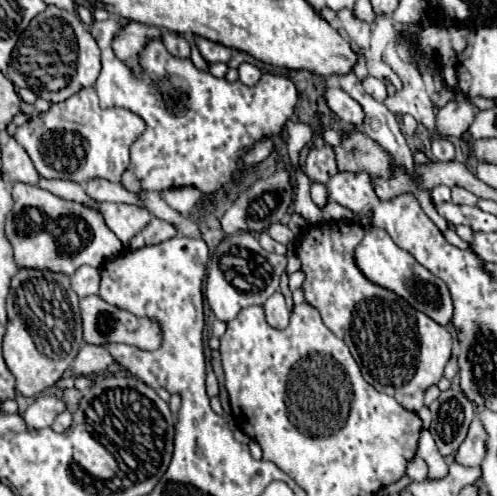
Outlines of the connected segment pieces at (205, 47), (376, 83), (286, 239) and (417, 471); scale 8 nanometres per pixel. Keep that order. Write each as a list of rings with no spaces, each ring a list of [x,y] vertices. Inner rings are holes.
[[[197,38],[197,44],[201,50],[201,56],[209,62],[227,62],[231,58],[231,50],[223,44],[215,44],[207,38]]]
[[[367,76],[363,82],[363,88],[367,94],[371,94],[377,102],[383,102],[387,98],[387,90],[385,90],[385,84],[379,80],[379,78],[373,78],[373,76]]]
[[[271,224],[271,228],[267,232],[271,234],[273,240],[277,240],[281,244],[291,244],[295,240],[295,234],[285,224]]]
[[[415,460],[407,466],[407,478],[413,480],[425,480],[427,478],[427,464],[423,460]]]

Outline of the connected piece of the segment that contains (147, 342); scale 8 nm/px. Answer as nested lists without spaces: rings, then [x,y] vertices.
[[[99,296],[81,298],[81,318],[83,318],[83,338],[89,344],[103,346],[105,342],[123,342],[139,350],[155,350],[163,342],[163,334],[159,332],[159,324],[155,320],[137,318],[125,310],[105,304]]]

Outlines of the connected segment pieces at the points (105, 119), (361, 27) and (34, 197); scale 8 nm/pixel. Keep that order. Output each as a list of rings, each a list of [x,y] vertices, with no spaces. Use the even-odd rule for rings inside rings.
[[[91,86],[81,88],[63,102],[51,104],[47,112],[31,116],[17,128],[15,140],[25,148],[43,178],[63,178],[79,184],[91,178],[119,182],[129,166],[129,146],[143,130],[145,122],[137,114],[123,108],[99,108]]]
[[[341,10],[337,12],[339,18],[339,28],[345,32],[345,36],[355,42],[361,50],[369,50],[369,38],[371,38],[371,28],[367,22],[357,20],[351,10]]]
[[[23,182],[13,186],[13,200],[15,206],[7,216],[5,232],[13,244],[19,268],[47,268],[53,272],[73,274],[83,264],[99,268],[123,250],[119,238],[107,228],[103,214],[91,206],[63,200],[39,186]]]

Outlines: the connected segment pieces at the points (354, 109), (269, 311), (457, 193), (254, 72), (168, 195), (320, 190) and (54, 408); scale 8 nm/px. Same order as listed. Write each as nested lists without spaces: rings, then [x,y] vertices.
[[[331,86],[331,88],[327,88],[325,98],[327,98],[331,112],[337,114],[337,118],[341,118],[343,122],[349,122],[351,126],[357,126],[357,128],[363,126],[365,112],[363,112],[361,104],[355,102],[347,92],[343,92],[337,86]]]
[[[275,292],[265,304],[263,304],[263,310],[265,310],[265,318],[269,322],[269,326],[273,328],[285,328],[289,324],[289,310],[285,306],[285,300],[281,296],[281,292]]]
[[[451,188],[453,192],[453,202],[455,204],[467,204],[467,206],[477,206],[477,196],[473,196],[471,192],[467,192],[465,188]]]
[[[241,64],[239,66],[239,80],[243,84],[253,86],[253,84],[257,84],[259,78],[261,78],[261,70],[257,66],[253,66],[253,64]]]
[[[171,188],[171,190],[167,190],[167,192],[161,192],[161,196],[165,198],[165,202],[173,208],[173,210],[177,210],[179,214],[189,214],[191,212],[191,208],[199,202],[199,198],[203,196],[203,192],[201,190],[197,190],[197,188]]]
[[[313,182],[311,184],[311,200],[317,204],[317,206],[323,206],[327,202],[327,188],[323,184],[317,184]]]
[[[41,396],[27,408],[23,418],[29,428],[39,430],[39,428],[49,428],[55,416],[61,414],[63,410],[65,410],[65,404],[57,396]]]

